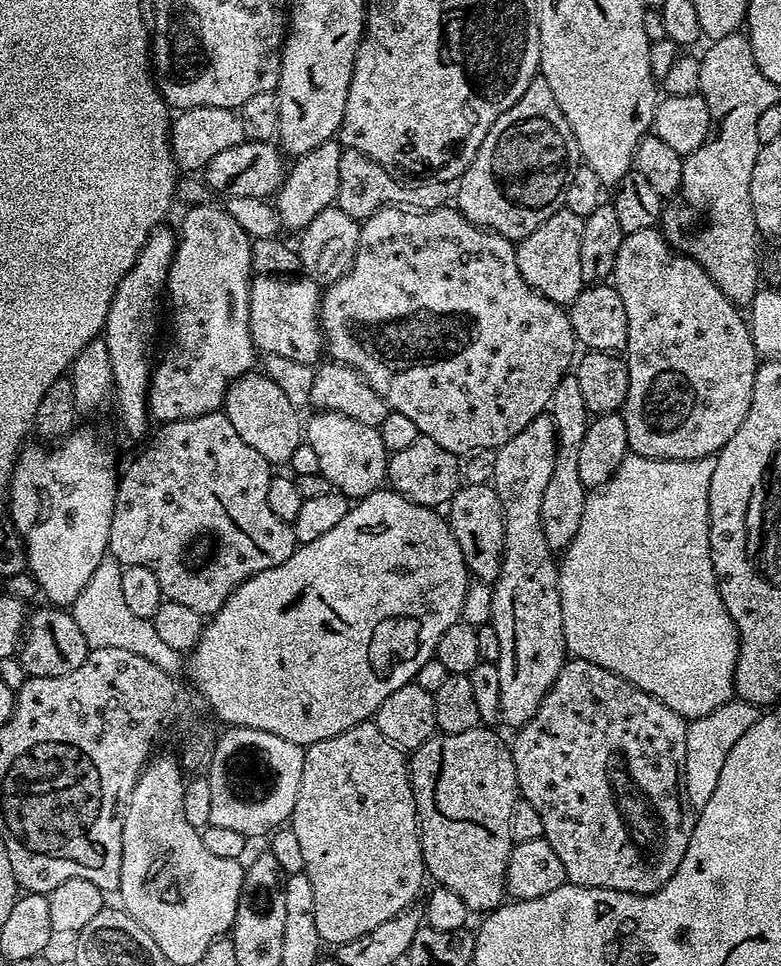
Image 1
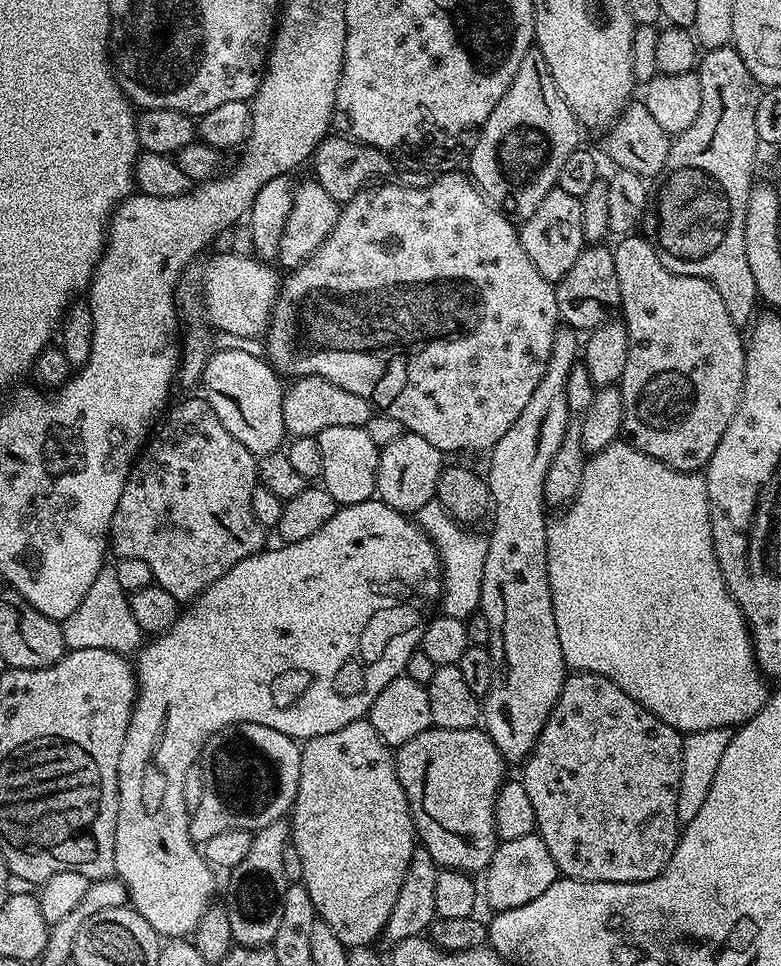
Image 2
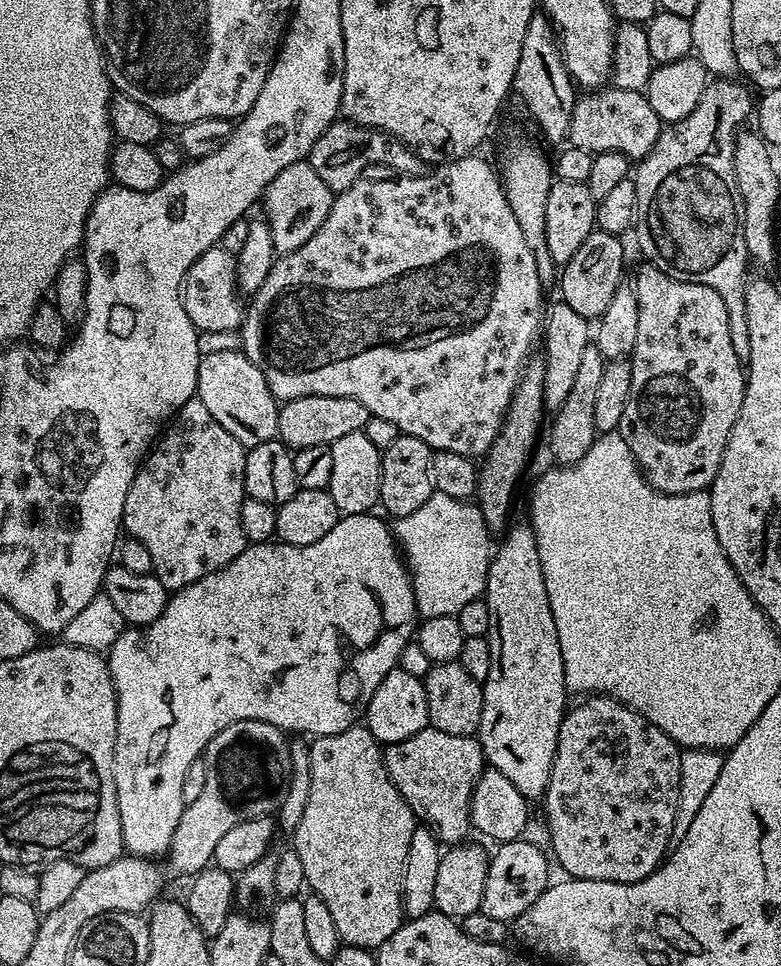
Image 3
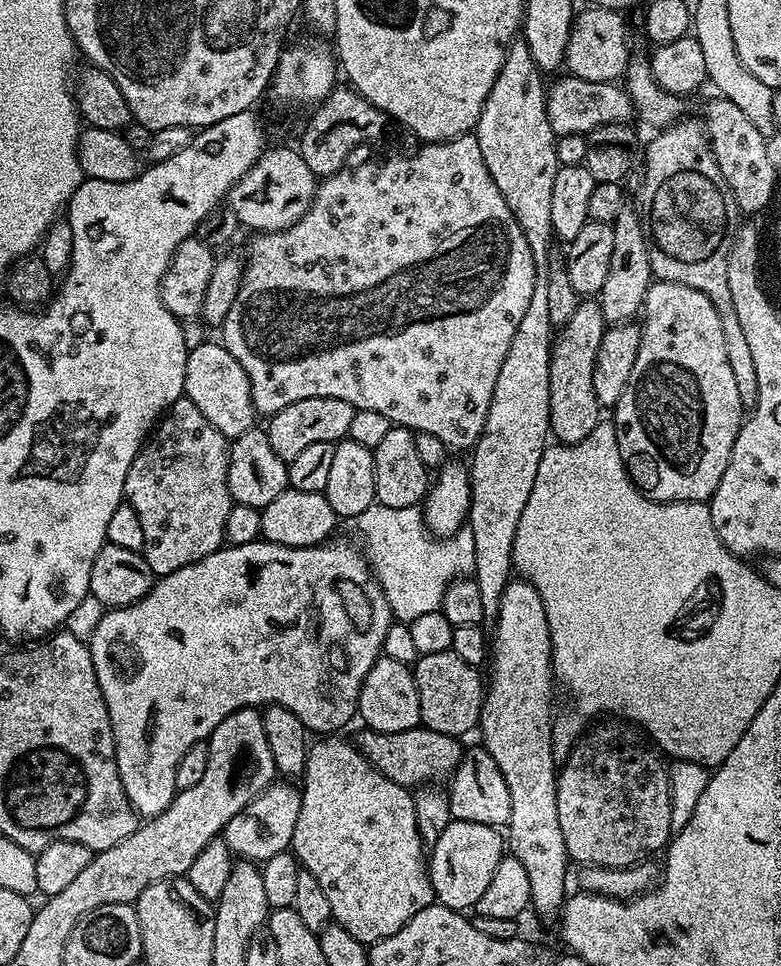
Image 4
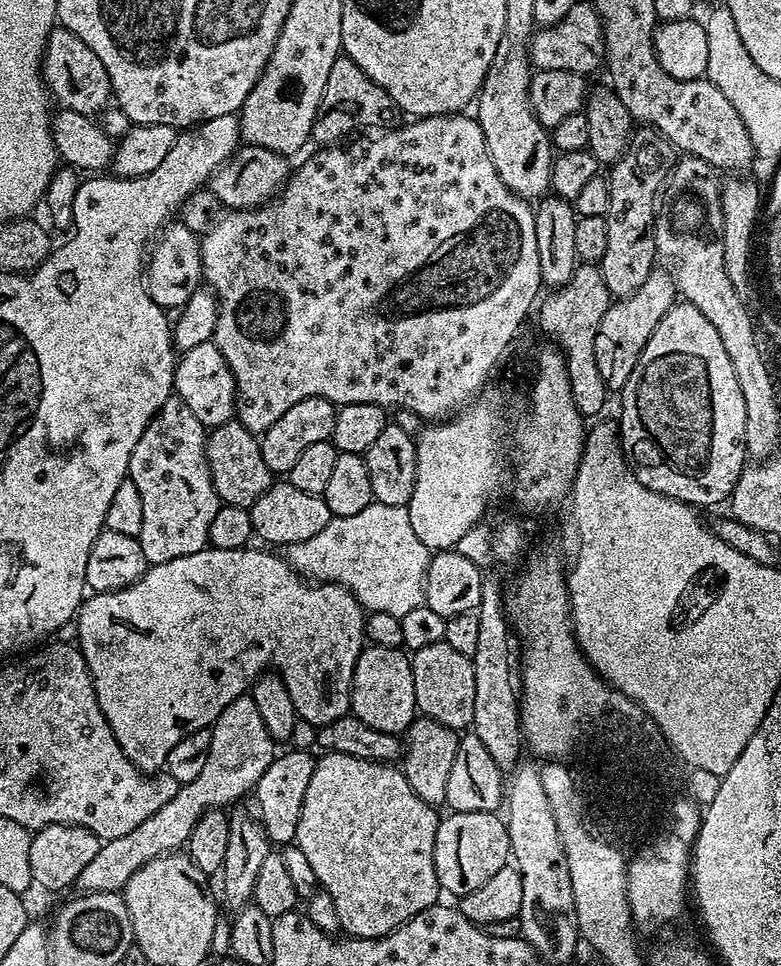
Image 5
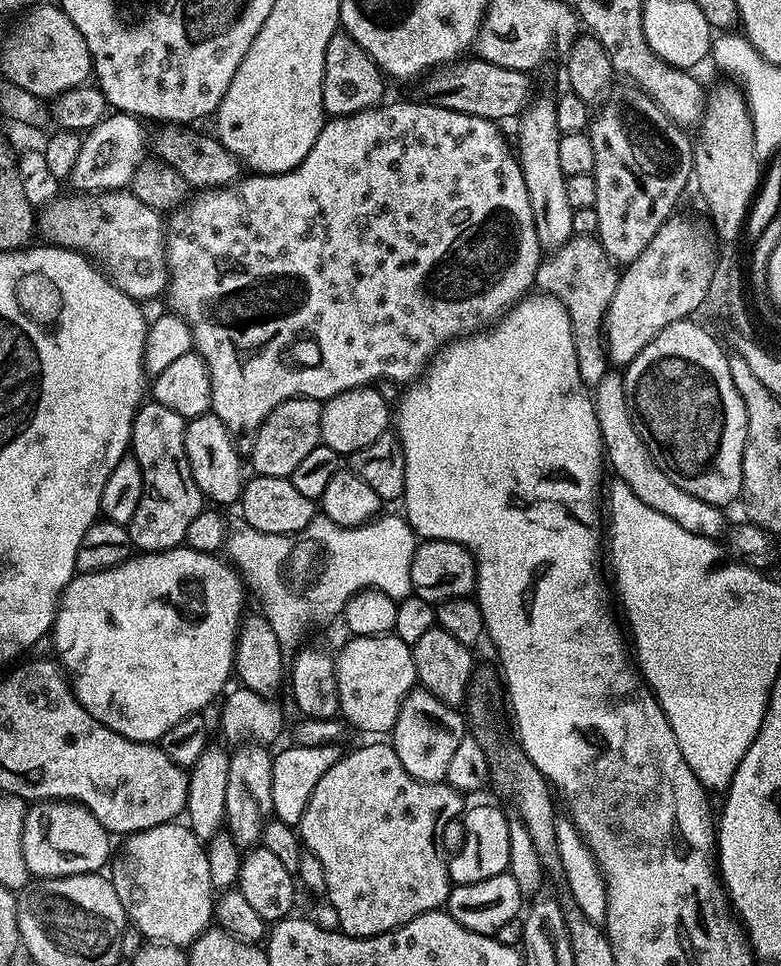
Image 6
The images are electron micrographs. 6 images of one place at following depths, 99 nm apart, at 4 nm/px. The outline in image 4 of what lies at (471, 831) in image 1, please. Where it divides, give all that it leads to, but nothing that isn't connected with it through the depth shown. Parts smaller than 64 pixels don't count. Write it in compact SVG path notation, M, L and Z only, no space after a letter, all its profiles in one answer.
M364 726L361 727L361 732L354 737L354 743L357 750L364 755L375 768L386 778L390 778L394 782L398 782L403 788L412 790L417 786L428 786L433 782L440 782L445 778L451 777L455 772L456 767L460 765L460 757L462 755L461 741L454 736L446 734L438 734L434 730L417 726L410 730L398 730L397 732L379 732L373 728Z

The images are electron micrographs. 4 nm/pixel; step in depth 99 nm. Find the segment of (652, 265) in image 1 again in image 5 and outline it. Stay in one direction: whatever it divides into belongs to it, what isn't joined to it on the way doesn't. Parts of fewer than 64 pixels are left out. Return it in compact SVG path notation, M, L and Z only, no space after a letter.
M678 302L658 322L654 334L646 342L626 386L622 390L624 404L628 408L636 408L628 416L628 432L632 436L649 436L656 443L656 452L647 452L642 445L636 444L632 448L632 456L640 460L640 465L635 465L634 472L643 488L649 488L651 492L657 492L660 496L667 496L669 500L679 500L681 504L699 506L698 504L720 504L731 497L734 486L738 482L740 473L746 467L746 445L744 435L746 434L746 402L742 402L742 390L738 390L738 378L734 378L734 366L730 366L730 357L722 346L722 338L718 338L718 330L706 319L706 314L698 310L694 305L687 302Z

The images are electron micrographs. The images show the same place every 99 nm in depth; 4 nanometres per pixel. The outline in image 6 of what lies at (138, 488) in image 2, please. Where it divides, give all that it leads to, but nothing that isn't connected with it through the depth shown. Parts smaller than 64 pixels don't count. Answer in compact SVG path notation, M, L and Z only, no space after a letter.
M145 402L136 409L136 417L132 423L131 455L136 457L144 479L144 493L138 502L138 510L134 510L134 518L128 523L128 537L132 539L133 549L141 553L165 552L171 548L181 547L187 541L187 531L194 518L205 511L206 498L198 490L198 482L194 482L194 474L190 470L190 462L186 458L186 417L170 410L170 406L162 406L155 402Z

